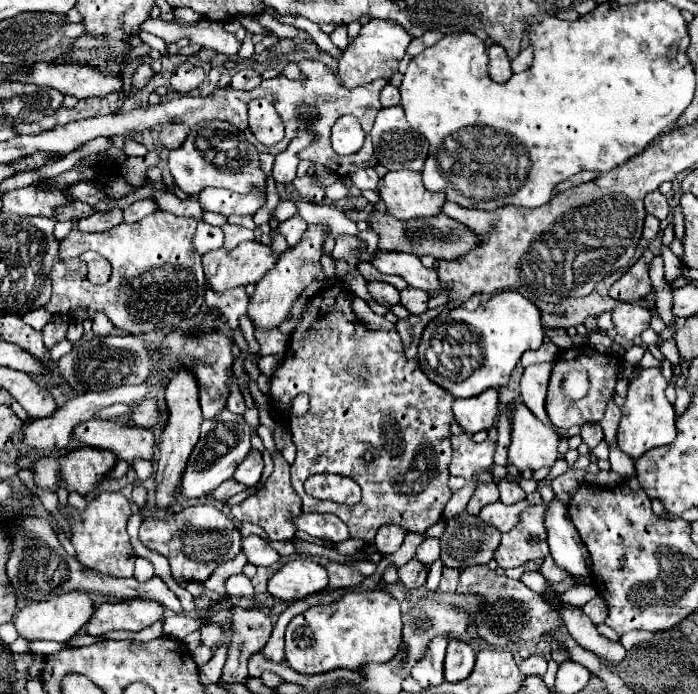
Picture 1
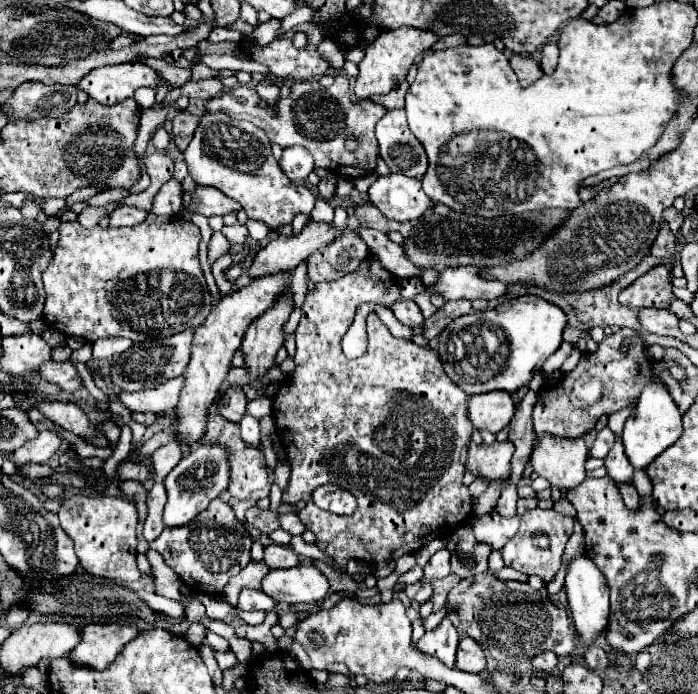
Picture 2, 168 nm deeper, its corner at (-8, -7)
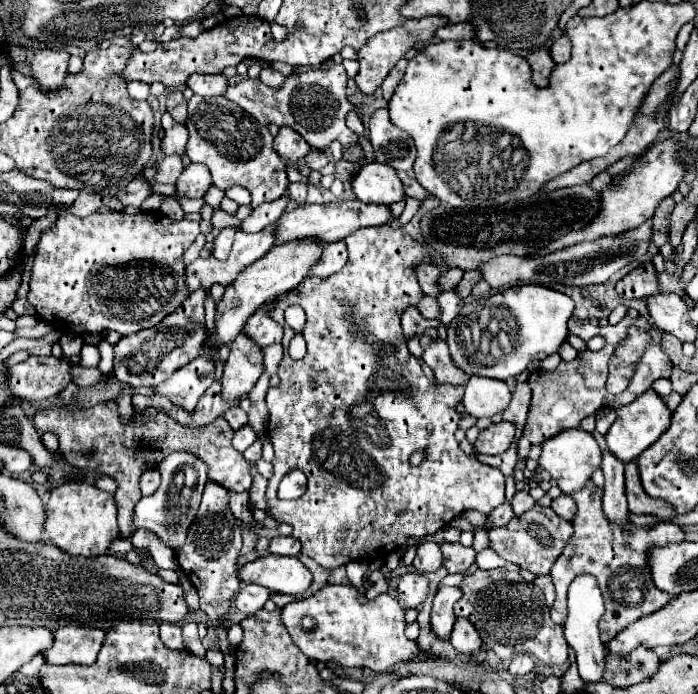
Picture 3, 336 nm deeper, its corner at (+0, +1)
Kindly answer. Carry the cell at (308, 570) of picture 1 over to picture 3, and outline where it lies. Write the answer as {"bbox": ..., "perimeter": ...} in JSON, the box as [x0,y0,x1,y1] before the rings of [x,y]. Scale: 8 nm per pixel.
{"bbox":[239,553,311,595],"perimeter":[[[271,553],[241,565],[239,579],[243,583],[257,583],[271,591],[289,595],[301,595],[311,585],[311,573],[297,557],[281,557]]]}

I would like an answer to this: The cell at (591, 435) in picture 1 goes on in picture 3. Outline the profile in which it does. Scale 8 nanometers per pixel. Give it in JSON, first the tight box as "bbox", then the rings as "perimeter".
{"bbox":[595,409,615,435],"perimeter":[[[601,409],[595,417],[597,417],[597,431],[605,435],[607,427],[611,427],[611,423],[615,421],[615,409]]]}

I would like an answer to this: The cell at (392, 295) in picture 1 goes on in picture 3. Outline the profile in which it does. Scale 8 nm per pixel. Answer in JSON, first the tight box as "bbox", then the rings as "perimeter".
{"bbox":[401,307,441,339],"perimeter":[[[409,307],[405,313],[403,313],[403,319],[401,319],[401,325],[403,325],[403,333],[407,339],[411,337],[421,337],[427,329],[437,329],[441,325],[441,321],[437,319],[425,319],[417,307]]]}

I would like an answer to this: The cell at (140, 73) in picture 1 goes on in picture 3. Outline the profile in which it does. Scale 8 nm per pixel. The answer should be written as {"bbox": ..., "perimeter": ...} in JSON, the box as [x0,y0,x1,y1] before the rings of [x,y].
{"bbox":[127,81,149,99],"perimeter":[[[129,81],[127,89],[133,99],[147,99],[149,97],[149,85],[143,81]]]}

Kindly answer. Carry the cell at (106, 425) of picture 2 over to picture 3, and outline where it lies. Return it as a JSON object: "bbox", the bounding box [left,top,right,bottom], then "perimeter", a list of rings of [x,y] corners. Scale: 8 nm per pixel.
{"bbox":[33,401,251,537],"perimeter":[[[117,401],[99,403],[89,409],[41,409],[33,415],[33,425],[41,431],[53,431],[59,437],[59,449],[65,455],[65,461],[77,469],[95,471],[101,475],[109,475],[117,481],[115,501],[119,505],[119,529],[121,535],[129,537],[131,531],[131,511],[135,503],[141,499],[139,477],[143,471],[159,465],[173,451],[187,451],[199,457],[209,467],[209,479],[223,485],[229,491],[249,491],[251,473],[243,453],[235,451],[231,445],[233,429],[229,423],[219,417],[213,423],[201,429],[185,429],[169,415],[147,407],[143,411],[133,409],[133,417],[125,423],[119,417]]]}

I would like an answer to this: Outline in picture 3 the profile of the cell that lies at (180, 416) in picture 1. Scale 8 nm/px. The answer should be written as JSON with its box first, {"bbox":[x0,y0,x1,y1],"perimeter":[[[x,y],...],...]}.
{"bbox":[211,239,323,345],"perimeter":[[[295,239],[291,243],[275,245],[263,259],[255,261],[251,267],[247,267],[247,271],[239,273],[235,283],[227,287],[223,301],[217,305],[217,319],[215,319],[217,327],[215,333],[211,333],[211,343],[223,345],[233,341],[241,333],[249,315],[253,315],[267,299],[275,299],[275,295],[281,295],[283,291],[289,291],[291,287],[299,285],[307,277],[311,267],[319,263],[321,253],[323,253],[323,241]]]}

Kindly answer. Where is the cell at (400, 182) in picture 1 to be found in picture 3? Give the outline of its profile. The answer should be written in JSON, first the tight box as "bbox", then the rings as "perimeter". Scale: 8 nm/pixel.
{"bbox":[351,163,405,205],"perimeter":[[[365,163],[351,181],[353,193],[363,203],[391,205],[405,197],[395,169],[381,163]]]}

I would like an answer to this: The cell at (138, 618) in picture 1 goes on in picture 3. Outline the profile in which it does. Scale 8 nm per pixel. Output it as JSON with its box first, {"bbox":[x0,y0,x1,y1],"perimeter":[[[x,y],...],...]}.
{"bbox":[41,627,105,665],"perimeter":[[[59,627],[53,631],[53,645],[41,655],[49,665],[91,665],[103,645],[105,629],[91,627]]]}

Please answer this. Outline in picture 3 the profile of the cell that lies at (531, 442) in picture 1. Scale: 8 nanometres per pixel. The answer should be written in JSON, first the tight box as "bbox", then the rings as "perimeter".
{"bbox":[539,429,603,495],"perimeter":[[[567,429],[567,431],[555,435],[553,439],[549,439],[547,443],[543,443],[543,453],[539,457],[539,469],[549,471],[549,475],[557,481],[559,489],[565,495],[571,495],[585,487],[585,483],[591,479],[593,471],[599,469],[601,457],[603,457],[603,451],[591,433],[587,433],[583,429]]]}

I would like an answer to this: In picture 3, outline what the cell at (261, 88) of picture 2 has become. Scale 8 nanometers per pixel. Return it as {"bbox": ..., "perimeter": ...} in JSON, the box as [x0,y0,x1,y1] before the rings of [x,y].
{"bbox":[259,67,287,87],"perimeter":[[[265,67],[263,71],[261,71],[261,77],[259,77],[263,83],[267,83],[267,85],[271,85],[271,87],[279,87],[285,79],[287,79],[287,75],[283,75],[283,73],[279,73],[279,71],[275,71],[275,69],[271,69],[271,67]]]}

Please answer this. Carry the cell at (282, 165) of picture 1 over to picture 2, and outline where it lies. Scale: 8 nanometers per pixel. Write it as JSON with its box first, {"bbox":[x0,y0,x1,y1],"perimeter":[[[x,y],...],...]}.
{"bbox":[279,147,313,181],"perimeter":[[[287,147],[283,149],[283,157],[279,161],[283,173],[291,181],[305,181],[307,175],[313,171],[311,153],[303,147]]]}

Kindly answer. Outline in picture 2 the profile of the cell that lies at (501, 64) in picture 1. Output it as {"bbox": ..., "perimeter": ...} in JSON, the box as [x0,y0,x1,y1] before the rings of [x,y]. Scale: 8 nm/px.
{"bbox":[509,55,543,87],"perimeter":[[[513,55],[513,57],[509,59],[509,65],[511,65],[511,69],[515,71],[515,75],[517,75],[517,79],[519,79],[519,83],[521,83],[523,87],[529,87],[535,79],[539,79],[539,77],[543,75],[543,73],[539,71],[537,61],[531,59],[531,57],[525,57],[525,55]]]}

